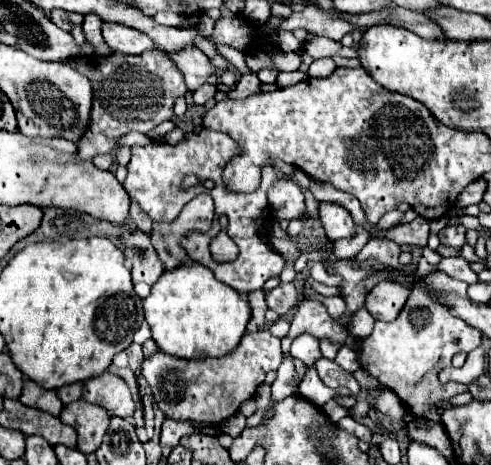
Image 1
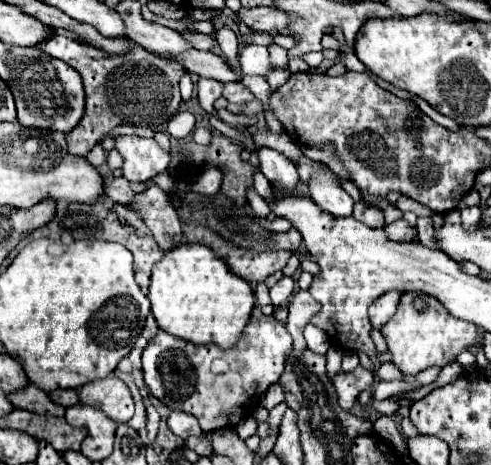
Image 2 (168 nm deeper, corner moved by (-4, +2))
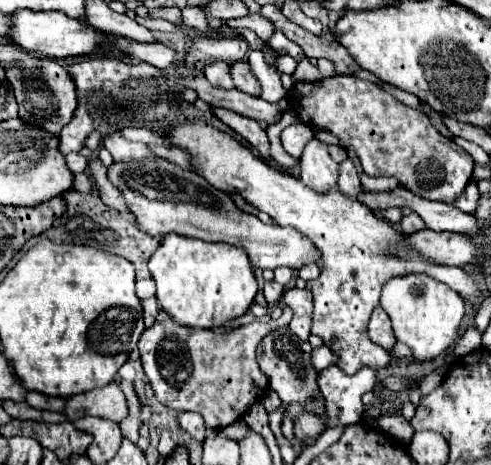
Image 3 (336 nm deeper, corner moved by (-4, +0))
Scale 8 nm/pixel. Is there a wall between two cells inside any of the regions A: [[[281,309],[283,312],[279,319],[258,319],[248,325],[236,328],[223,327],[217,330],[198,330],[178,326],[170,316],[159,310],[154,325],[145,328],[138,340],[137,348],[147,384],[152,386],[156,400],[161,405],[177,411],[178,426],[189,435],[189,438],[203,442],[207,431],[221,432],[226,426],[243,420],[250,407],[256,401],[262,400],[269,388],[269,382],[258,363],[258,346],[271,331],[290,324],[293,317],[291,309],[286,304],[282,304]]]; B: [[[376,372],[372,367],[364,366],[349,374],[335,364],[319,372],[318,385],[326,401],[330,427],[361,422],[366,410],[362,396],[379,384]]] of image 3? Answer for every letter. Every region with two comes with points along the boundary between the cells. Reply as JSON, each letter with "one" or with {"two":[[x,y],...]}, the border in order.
{"A":{"two":[[177,412],[197,412],[202,418],[206,431]]},"B":"one"}

